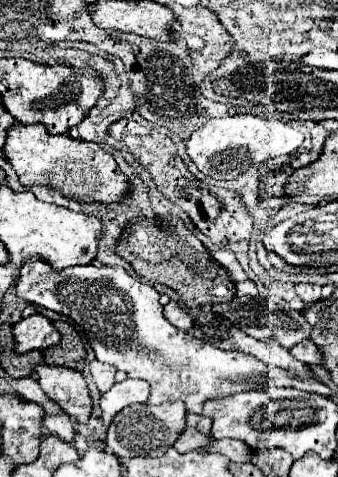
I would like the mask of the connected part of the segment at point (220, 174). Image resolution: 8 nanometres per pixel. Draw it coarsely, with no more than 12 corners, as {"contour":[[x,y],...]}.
{"contour":[[244,113],[210,119],[186,151],[212,179],[294,153],[300,131]]}

